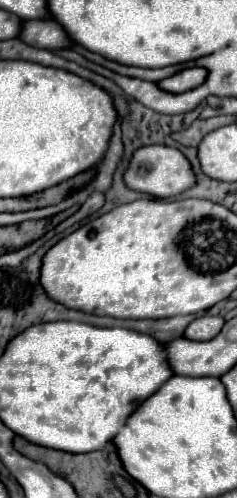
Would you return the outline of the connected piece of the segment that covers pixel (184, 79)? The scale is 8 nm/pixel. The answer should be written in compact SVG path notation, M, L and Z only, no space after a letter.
M192 67L192 69L184 69L168 79L162 79L160 87L164 87L164 91L180 93L180 91L200 87L206 81L206 77L208 77L208 71L204 67Z

